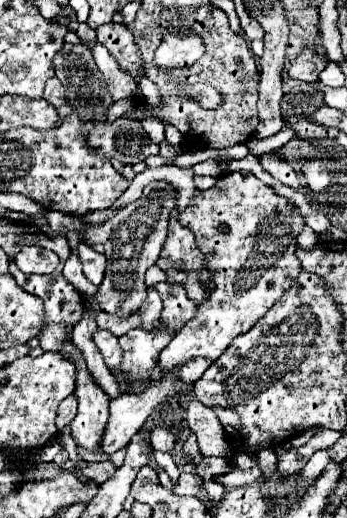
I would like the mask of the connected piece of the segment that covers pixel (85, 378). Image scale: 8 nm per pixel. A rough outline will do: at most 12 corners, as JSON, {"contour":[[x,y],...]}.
{"contour":[[76,362],[78,414],[72,434],[100,454],[110,398]]}

